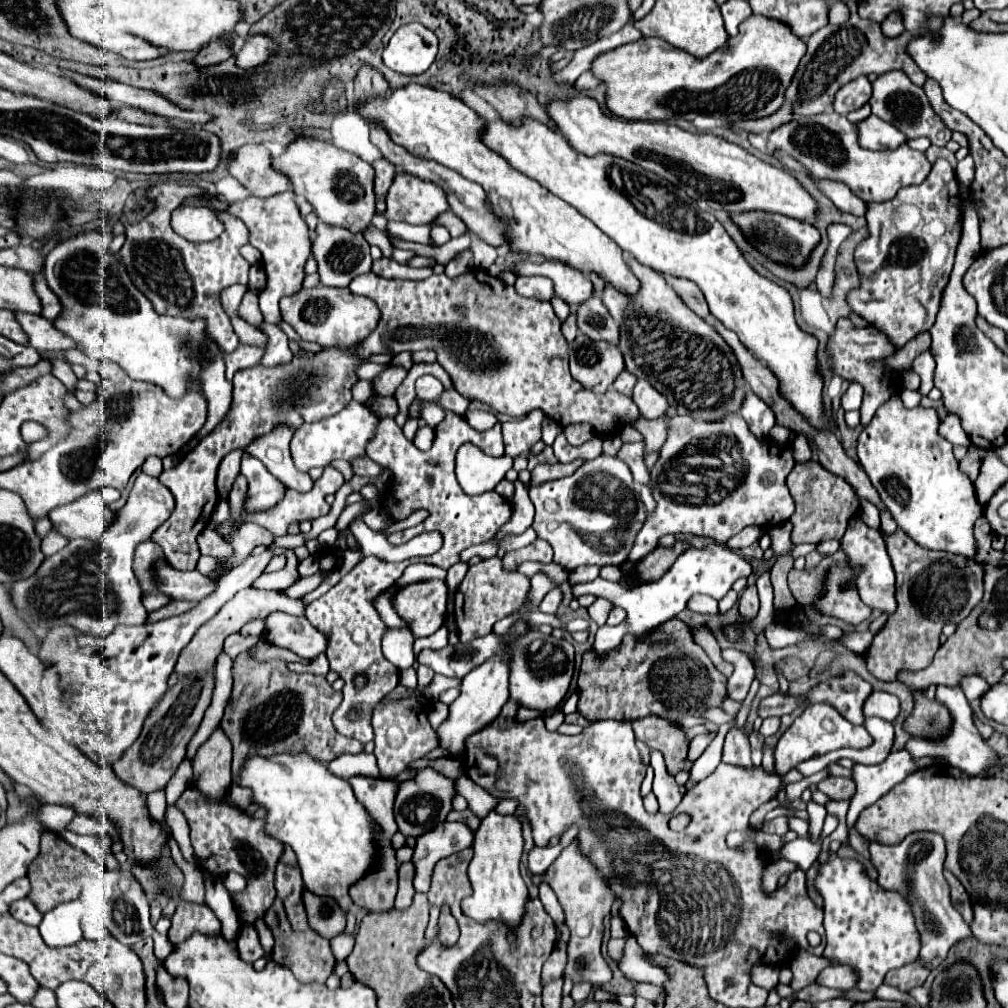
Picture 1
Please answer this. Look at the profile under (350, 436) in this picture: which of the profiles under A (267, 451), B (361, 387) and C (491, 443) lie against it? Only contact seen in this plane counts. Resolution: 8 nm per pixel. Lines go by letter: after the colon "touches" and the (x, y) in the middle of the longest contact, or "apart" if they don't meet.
A: touches (292, 456)
B: touches (357, 400)
C: touches (372, 436)

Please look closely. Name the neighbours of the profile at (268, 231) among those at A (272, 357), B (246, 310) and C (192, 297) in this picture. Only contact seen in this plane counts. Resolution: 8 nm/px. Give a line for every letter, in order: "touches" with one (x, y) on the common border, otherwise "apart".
A: touches (269, 324)
B: touches (259, 307)
C: touches (242, 221)

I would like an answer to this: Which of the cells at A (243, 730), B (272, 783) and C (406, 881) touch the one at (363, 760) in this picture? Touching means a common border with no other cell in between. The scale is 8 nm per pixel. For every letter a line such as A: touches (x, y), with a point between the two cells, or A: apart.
A: touches (342, 754)
B: touches (335, 775)
C: apart

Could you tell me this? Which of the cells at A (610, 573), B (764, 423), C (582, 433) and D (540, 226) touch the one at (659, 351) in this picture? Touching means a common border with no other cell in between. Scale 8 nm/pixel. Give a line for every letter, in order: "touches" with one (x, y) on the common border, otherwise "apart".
A: apart
B: touches (744, 400)
C: apart
D: touches (634, 275)

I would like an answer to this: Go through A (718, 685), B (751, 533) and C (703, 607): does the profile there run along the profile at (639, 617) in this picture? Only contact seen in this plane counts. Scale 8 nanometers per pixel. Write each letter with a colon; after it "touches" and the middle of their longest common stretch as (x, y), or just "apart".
A: touches (631, 636)
B: touches (731, 549)
C: touches (701, 594)

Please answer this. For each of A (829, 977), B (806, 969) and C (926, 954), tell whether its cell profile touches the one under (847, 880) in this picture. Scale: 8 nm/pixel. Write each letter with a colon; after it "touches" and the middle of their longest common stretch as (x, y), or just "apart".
A: touches (853, 968)
B: touches (828, 958)
C: touches (910, 911)

